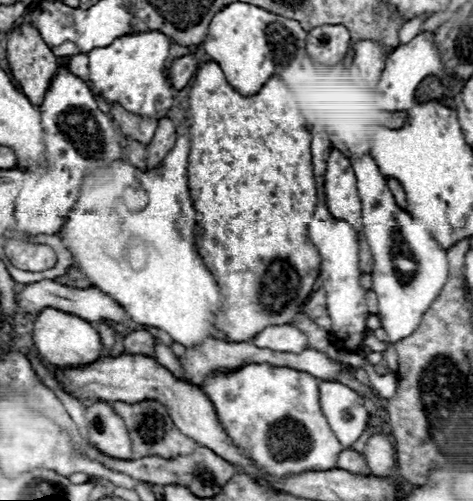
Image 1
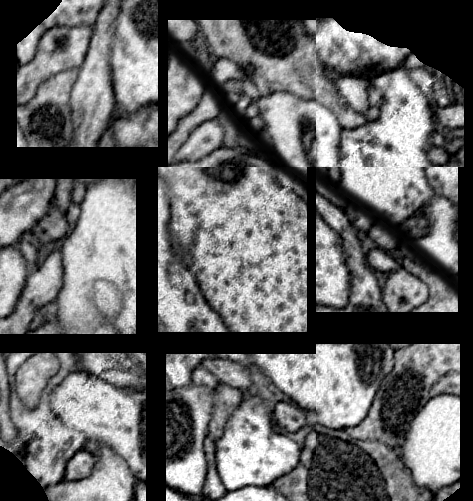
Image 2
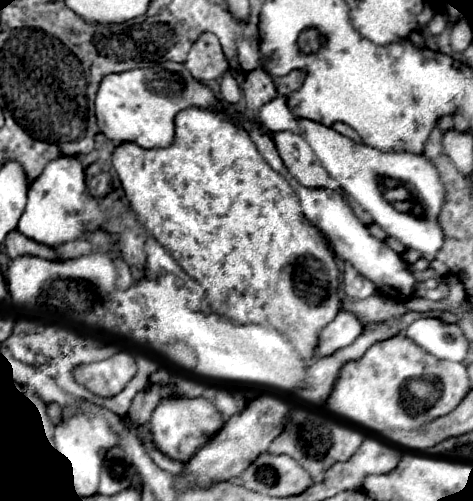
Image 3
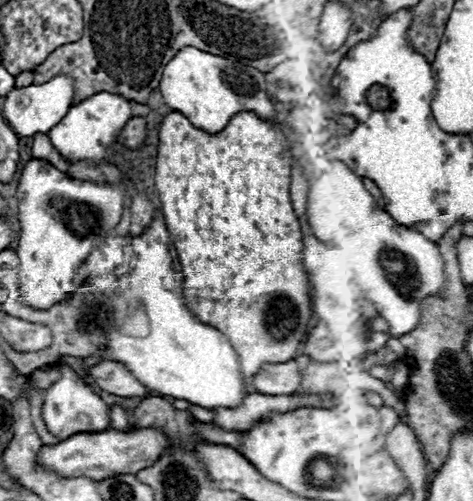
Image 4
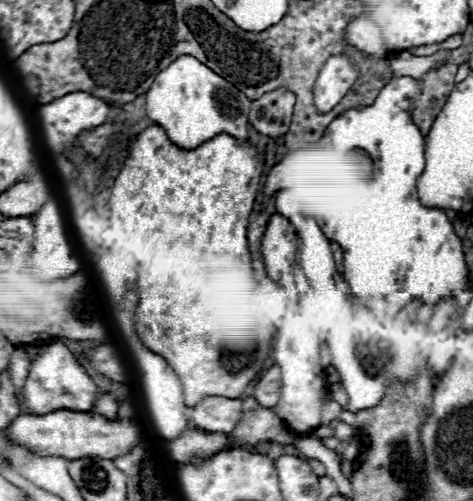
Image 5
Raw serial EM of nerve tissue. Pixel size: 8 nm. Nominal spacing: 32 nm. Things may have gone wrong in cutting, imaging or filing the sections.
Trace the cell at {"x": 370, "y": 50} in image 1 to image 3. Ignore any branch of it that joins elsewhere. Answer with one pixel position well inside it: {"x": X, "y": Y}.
{"x": 251, "y": 58}

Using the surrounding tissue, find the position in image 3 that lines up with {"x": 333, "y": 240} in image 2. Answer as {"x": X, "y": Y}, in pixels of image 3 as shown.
{"x": 240, "y": 138}

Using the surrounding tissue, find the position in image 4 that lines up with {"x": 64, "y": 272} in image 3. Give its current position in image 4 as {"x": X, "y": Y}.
{"x": 72, "y": 191}

